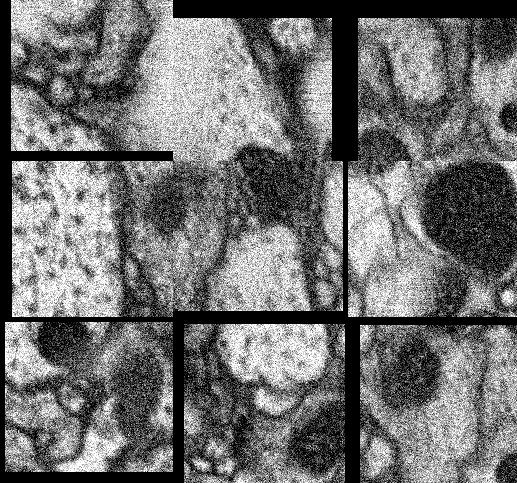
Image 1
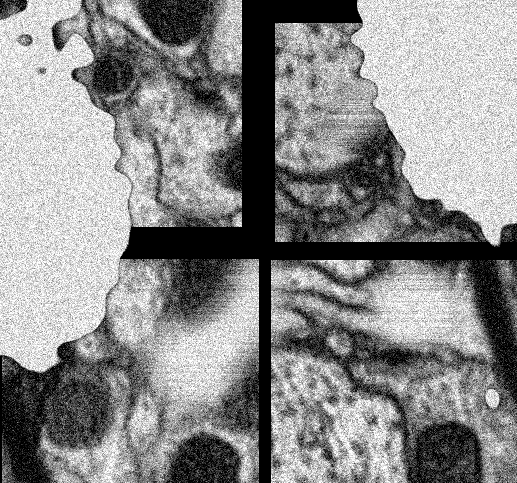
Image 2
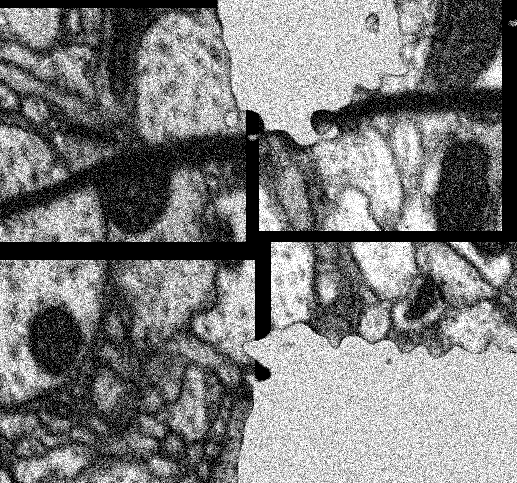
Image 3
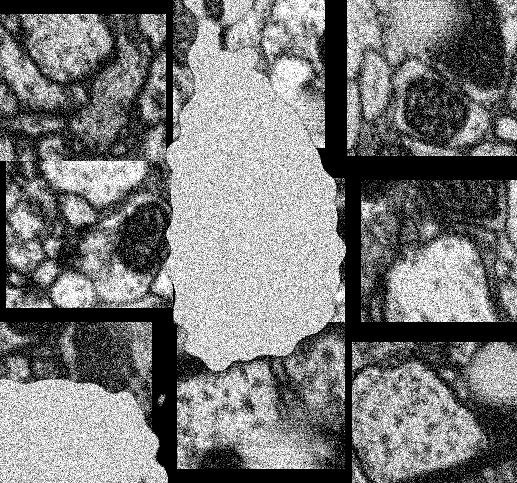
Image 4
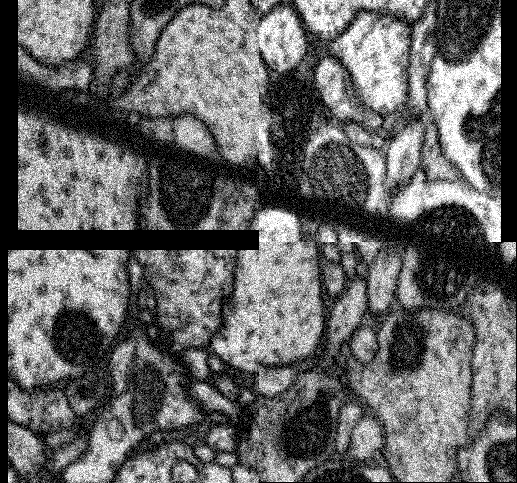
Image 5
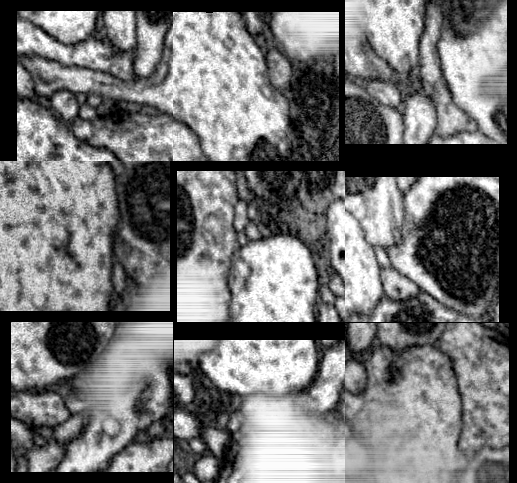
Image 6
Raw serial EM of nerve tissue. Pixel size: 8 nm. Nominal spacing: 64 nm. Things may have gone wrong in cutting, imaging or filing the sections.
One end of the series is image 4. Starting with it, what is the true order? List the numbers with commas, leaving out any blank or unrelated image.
4, 1, 5, 6, 2, 3

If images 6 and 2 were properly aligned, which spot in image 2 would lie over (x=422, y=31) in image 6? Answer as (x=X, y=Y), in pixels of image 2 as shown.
(x=160, y=312)

